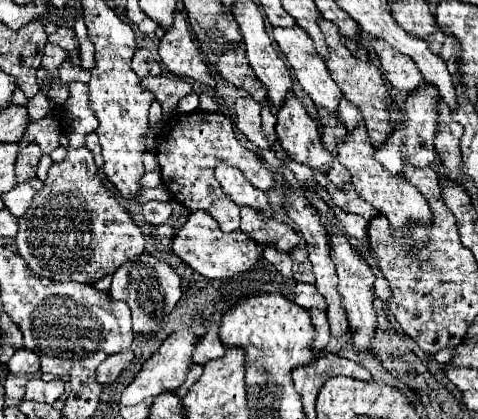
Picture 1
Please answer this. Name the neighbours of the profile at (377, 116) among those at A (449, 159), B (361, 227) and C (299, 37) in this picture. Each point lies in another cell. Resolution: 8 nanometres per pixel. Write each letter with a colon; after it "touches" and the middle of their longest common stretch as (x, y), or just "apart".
A: apart
B: apart
C: touches (333, 79)

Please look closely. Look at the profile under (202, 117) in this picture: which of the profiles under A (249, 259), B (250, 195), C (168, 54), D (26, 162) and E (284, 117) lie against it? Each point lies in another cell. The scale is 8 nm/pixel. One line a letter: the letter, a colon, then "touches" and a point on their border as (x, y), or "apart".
A: touches (215, 220)
B: touches (238, 171)
C: apart
D: apart
E: apart

